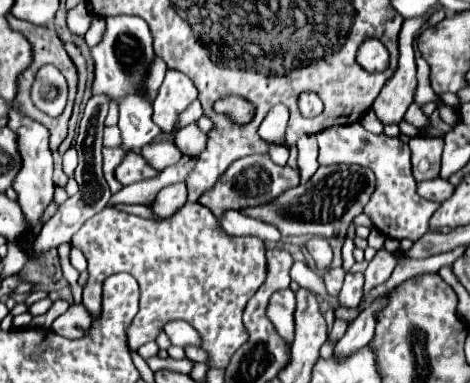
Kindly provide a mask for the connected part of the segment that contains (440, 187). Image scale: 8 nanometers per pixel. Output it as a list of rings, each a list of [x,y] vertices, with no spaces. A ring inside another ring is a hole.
[[[434,178],[434,180],[426,180],[426,182],[418,182],[418,194],[426,200],[434,200],[434,202],[444,202],[448,200],[448,196],[454,192],[454,186],[448,180],[442,178]]]

